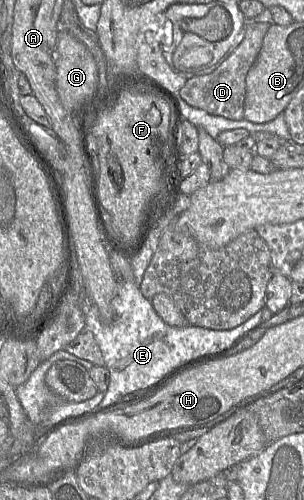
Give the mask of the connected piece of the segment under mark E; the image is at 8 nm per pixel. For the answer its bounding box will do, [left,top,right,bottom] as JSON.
[85,281,263,406]

